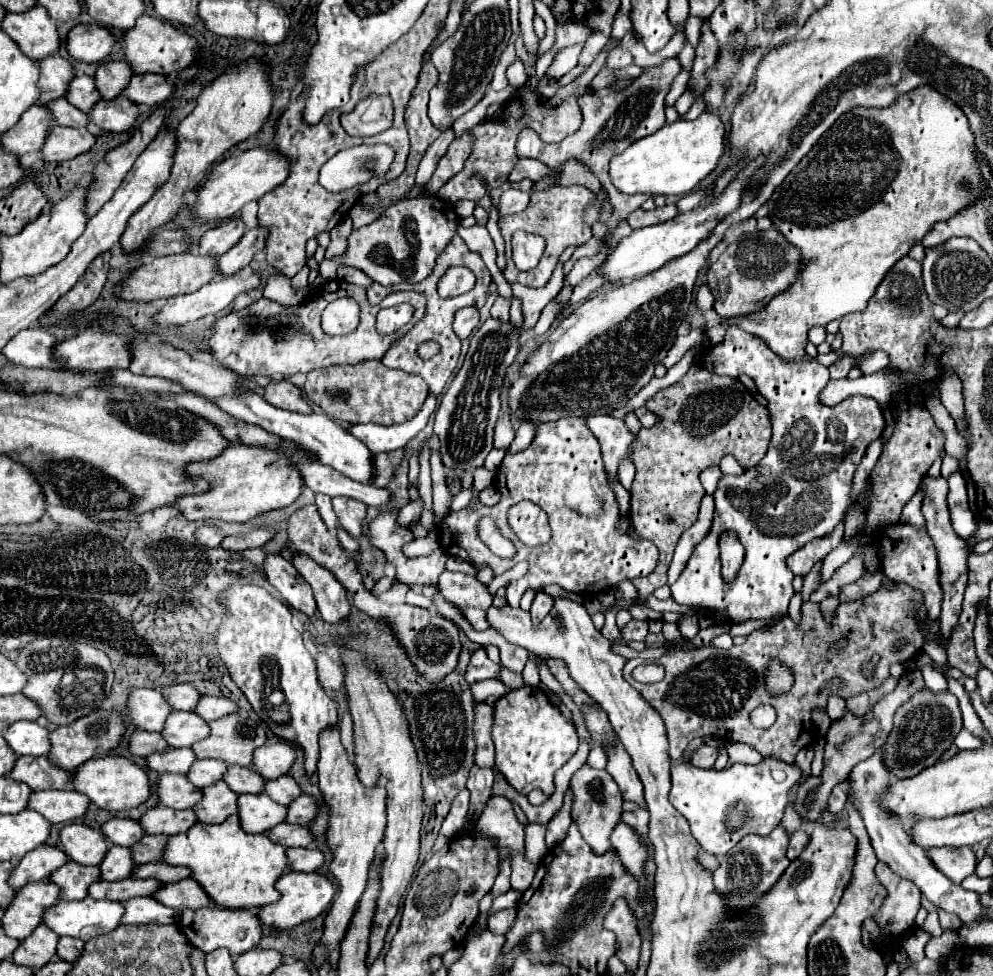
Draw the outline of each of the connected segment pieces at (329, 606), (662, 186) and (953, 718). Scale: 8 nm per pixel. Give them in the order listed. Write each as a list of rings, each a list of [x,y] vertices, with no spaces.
[[[304,553],[296,555],[296,559],[292,563],[300,571],[300,575],[304,575],[304,579],[310,583],[320,617],[332,625],[346,621],[350,617],[352,605],[350,605],[340,581],[326,567],[318,565],[314,559],[310,559]]]
[[[704,111],[694,121],[678,119],[672,125],[664,125],[656,133],[634,141],[622,155],[612,157],[610,177],[616,189],[626,195],[686,195],[718,167],[724,153],[724,123],[716,113]]]
[[[924,687],[920,693],[908,699],[908,703],[900,707],[900,711],[894,713],[894,727],[888,733],[884,745],[880,747],[884,755],[884,765],[896,779],[908,779],[912,775],[918,775],[924,767],[930,767],[942,757],[942,753],[954,743],[954,737],[960,733],[960,729],[962,715],[958,699],[948,691],[934,693]]]

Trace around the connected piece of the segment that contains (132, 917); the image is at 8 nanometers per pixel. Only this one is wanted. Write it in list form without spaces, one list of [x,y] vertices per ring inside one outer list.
[[[134,897],[124,903],[122,925],[142,925],[142,923],[174,923],[176,911],[160,905],[152,897]]]

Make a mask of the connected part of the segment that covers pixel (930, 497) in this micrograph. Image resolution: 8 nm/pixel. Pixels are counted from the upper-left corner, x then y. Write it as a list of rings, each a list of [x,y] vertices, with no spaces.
[[[926,475],[920,483],[924,491],[922,499],[922,515],[926,519],[926,529],[930,539],[934,541],[936,553],[938,553],[938,565],[940,565],[940,587],[944,591],[942,599],[942,613],[940,613],[940,635],[944,641],[950,641],[952,637],[952,627],[956,627],[956,619],[960,615],[960,607],[964,601],[964,587],[968,585],[968,541],[956,535],[956,531],[950,525],[948,517],[948,505],[946,505],[946,495],[948,495],[948,483],[944,477],[930,477]]]

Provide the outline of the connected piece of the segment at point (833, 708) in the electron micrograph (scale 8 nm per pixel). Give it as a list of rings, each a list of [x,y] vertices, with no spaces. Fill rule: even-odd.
[[[830,695],[828,697],[828,707],[826,707],[826,711],[828,711],[828,715],[830,715],[830,719],[838,719],[842,713],[844,713],[844,699],[842,697],[838,697],[838,695]]]

